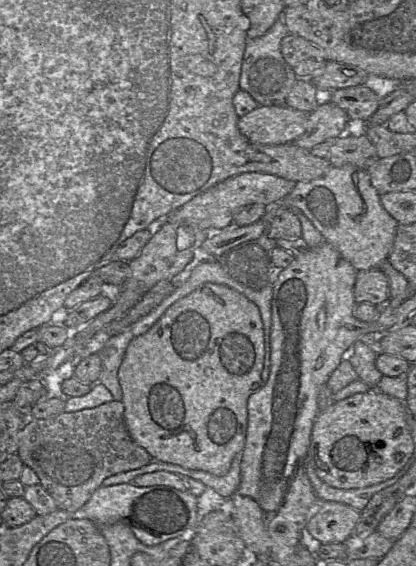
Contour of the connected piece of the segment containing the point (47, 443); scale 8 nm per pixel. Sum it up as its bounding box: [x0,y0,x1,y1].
[17,400,152,512]

